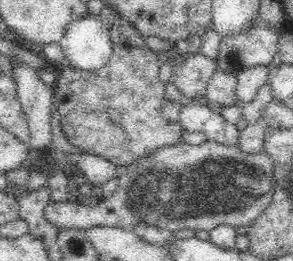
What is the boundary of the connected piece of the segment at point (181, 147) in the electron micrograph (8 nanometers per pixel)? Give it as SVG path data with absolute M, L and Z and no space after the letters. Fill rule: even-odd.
M210 140L195 145L171 143L136 158L125 168L112 196L95 206L80 200L73 203L51 200L43 209L44 220L57 228L84 231L99 226L132 229L139 222L172 233L184 228L210 232L222 224L247 227L269 206L277 186L275 159L267 151L251 154L239 146Z

